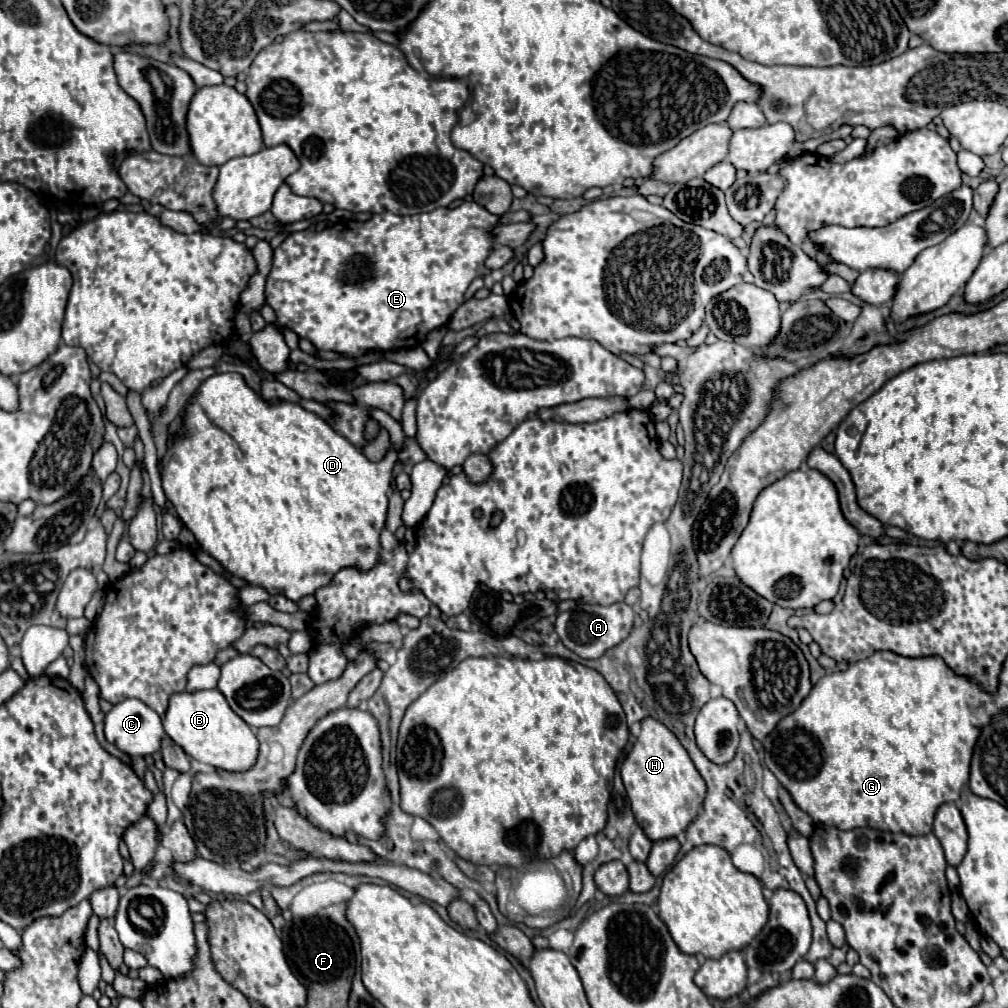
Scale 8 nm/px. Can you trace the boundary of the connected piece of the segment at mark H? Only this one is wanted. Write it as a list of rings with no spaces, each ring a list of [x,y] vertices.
[[[653,718],[641,722],[641,734],[621,766],[621,778],[633,816],[651,842],[677,838],[685,832],[687,826],[699,818],[699,810],[707,796],[707,784],[693,766],[687,750],[667,726]]]

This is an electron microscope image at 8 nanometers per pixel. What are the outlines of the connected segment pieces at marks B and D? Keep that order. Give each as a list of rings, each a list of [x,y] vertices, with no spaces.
[[[215,688],[207,692],[195,694],[179,692],[171,696],[163,728],[167,736],[185,750],[185,754],[189,754],[199,762],[211,764],[213,768],[225,772],[247,772],[257,762],[259,754],[257,736],[239,716],[235,716],[235,712],[231,712],[227,700]]]
[[[215,374],[207,378],[199,388],[197,396],[189,406],[189,414],[185,418],[185,434],[173,444],[171,450],[167,450],[161,472],[163,472],[163,490],[167,498],[173,502],[175,512],[183,520],[183,524],[195,534],[199,546],[211,554],[229,574],[245,580],[251,586],[261,586],[269,594],[283,594],[295,604],[301,602],[301,598],[315,594],[319,588],[331,584],[333,576],[343,568],[357,568],[359,572],[369,572],[375,568],[381,560],[381,532],[387,522],[387,510],[389,510],[389,490],[391,490],[391,468],[397,460],[398,453],[394,449],[381,460],[371,462],[363,456],[359,448],[355,448],[349,440],[339,436],[321,416],[311,414],[303,410],[299,404],[281,402],[281,404],[265,404],[261,396],[257,396],[239,374]]]

